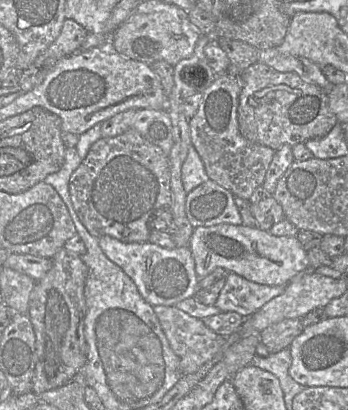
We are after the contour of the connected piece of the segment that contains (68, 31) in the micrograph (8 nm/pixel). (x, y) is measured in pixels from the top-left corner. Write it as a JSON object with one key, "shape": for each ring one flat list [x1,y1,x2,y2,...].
{"shape":[[66,18,59,36,35,60,37,69,53,66,58,60,80,51,81,45,88,35,88,31,73,19]]}

